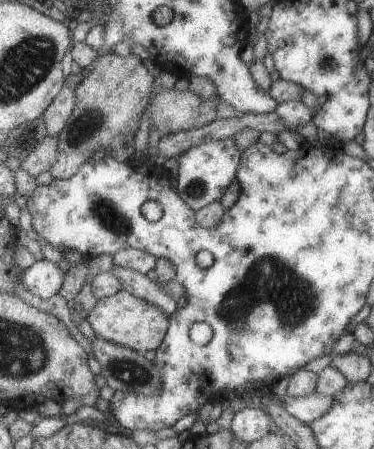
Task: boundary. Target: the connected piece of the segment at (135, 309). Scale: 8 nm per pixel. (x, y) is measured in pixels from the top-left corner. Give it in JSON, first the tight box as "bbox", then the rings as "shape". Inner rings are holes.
{"bbox":[85,289,169,354],"shape":[[[123,289],[98,300],[85,321],[90,323],[97,336],[142,354],[158,349],[169,327],[169,316],[164,311]]]}

